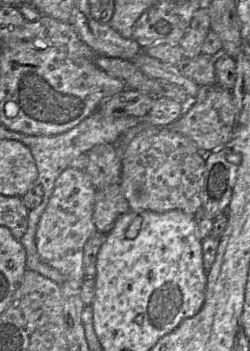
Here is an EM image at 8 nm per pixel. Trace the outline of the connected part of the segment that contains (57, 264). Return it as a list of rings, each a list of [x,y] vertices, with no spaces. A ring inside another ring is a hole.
[[[68,167],[55,181],[53,193],[40,217],[36,231],[36,246],[43,261],[57,269],[66,281],[82,284],[85,280],[83,268],[84,246],[97,230],[93,221],[96,188],[85,170]]]

